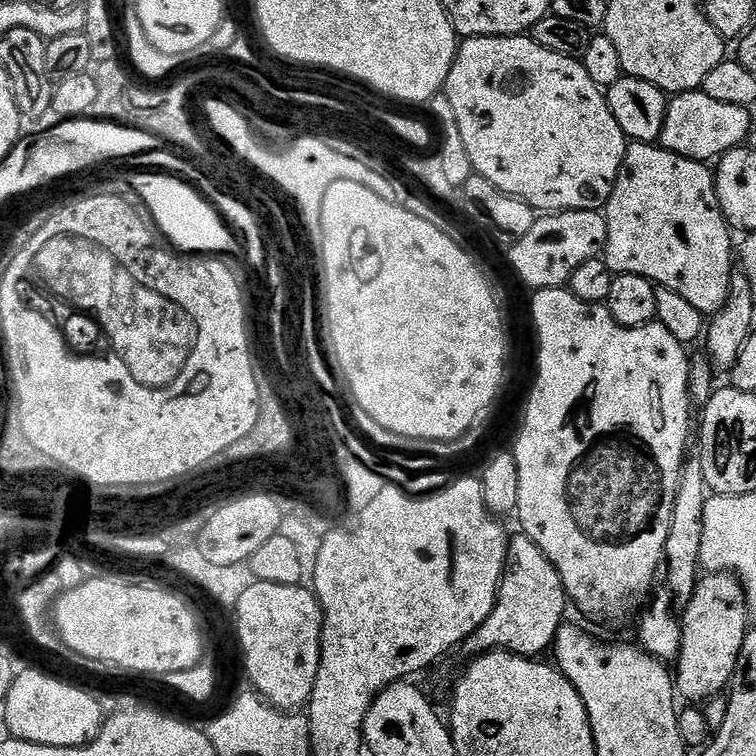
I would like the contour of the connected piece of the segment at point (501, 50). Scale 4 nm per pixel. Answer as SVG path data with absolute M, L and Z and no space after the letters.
M531 35L522 36L470 36L459 41L454 58L454 66L450 66L450 74L442 89L448 97L450 106L454 109L454 119L458 121L458 134L462 134L462 146L466 146L466 154L470 154L472 171L477 176L486 178L486 182L494 182L498 190L526 202L537 213L551 214L553 212L599 212L608 205L610 194L614 190L614 182L622 170L624 155L629 146L629 139L624 135L622 126L610 114L608 97L596 85L594 78L586 74L583 62L574 58L565 58L562 54L554 54L554 50L546 50L546 46L538 46Z

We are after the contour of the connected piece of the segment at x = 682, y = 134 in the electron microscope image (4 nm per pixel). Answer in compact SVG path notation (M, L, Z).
M702 90L682 92L673 95L668 101L666 122L662 126L659 143L679 156L716 162L730 150L741 147L747 141L748 132L754 127L752 114L742 106L717 102Z

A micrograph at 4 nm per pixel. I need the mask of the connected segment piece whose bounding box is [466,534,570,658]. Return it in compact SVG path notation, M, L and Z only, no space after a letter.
M523 534L513 535L508 541L504 577L500 583L500 593L496 596L494 610L490 614L490 618L486 618L486 622L482 622L482 626L478 626L476 633L466 642L466 648L469 648L472 654L503 650L512 652L516 656L543 657L545 655L543 652L547 648L549 651L556 643L558 630L566 620L564 607L567 609L569 604L569 598L564 593L562 586L562 578L558 578L558 570L554 570L554 562L550 562L550 558L546 558L546 554L542 554L542 550L538 550L538 546L534 546L530 537Z

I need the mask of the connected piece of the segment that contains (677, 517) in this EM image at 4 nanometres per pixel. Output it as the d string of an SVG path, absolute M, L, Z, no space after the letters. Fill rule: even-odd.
M698 458L685 459L682 478L678 486L678 498L674 500L674 518L670 522L670 534L666 534L666 572L668 568L668 584L672 587L670 603L673 609L682 610L690 606L690 598L694 598L696 585L700 583L702 565L702 514L706 510L706 502L710 493L706 482L706 473L702 470L702 462Z

